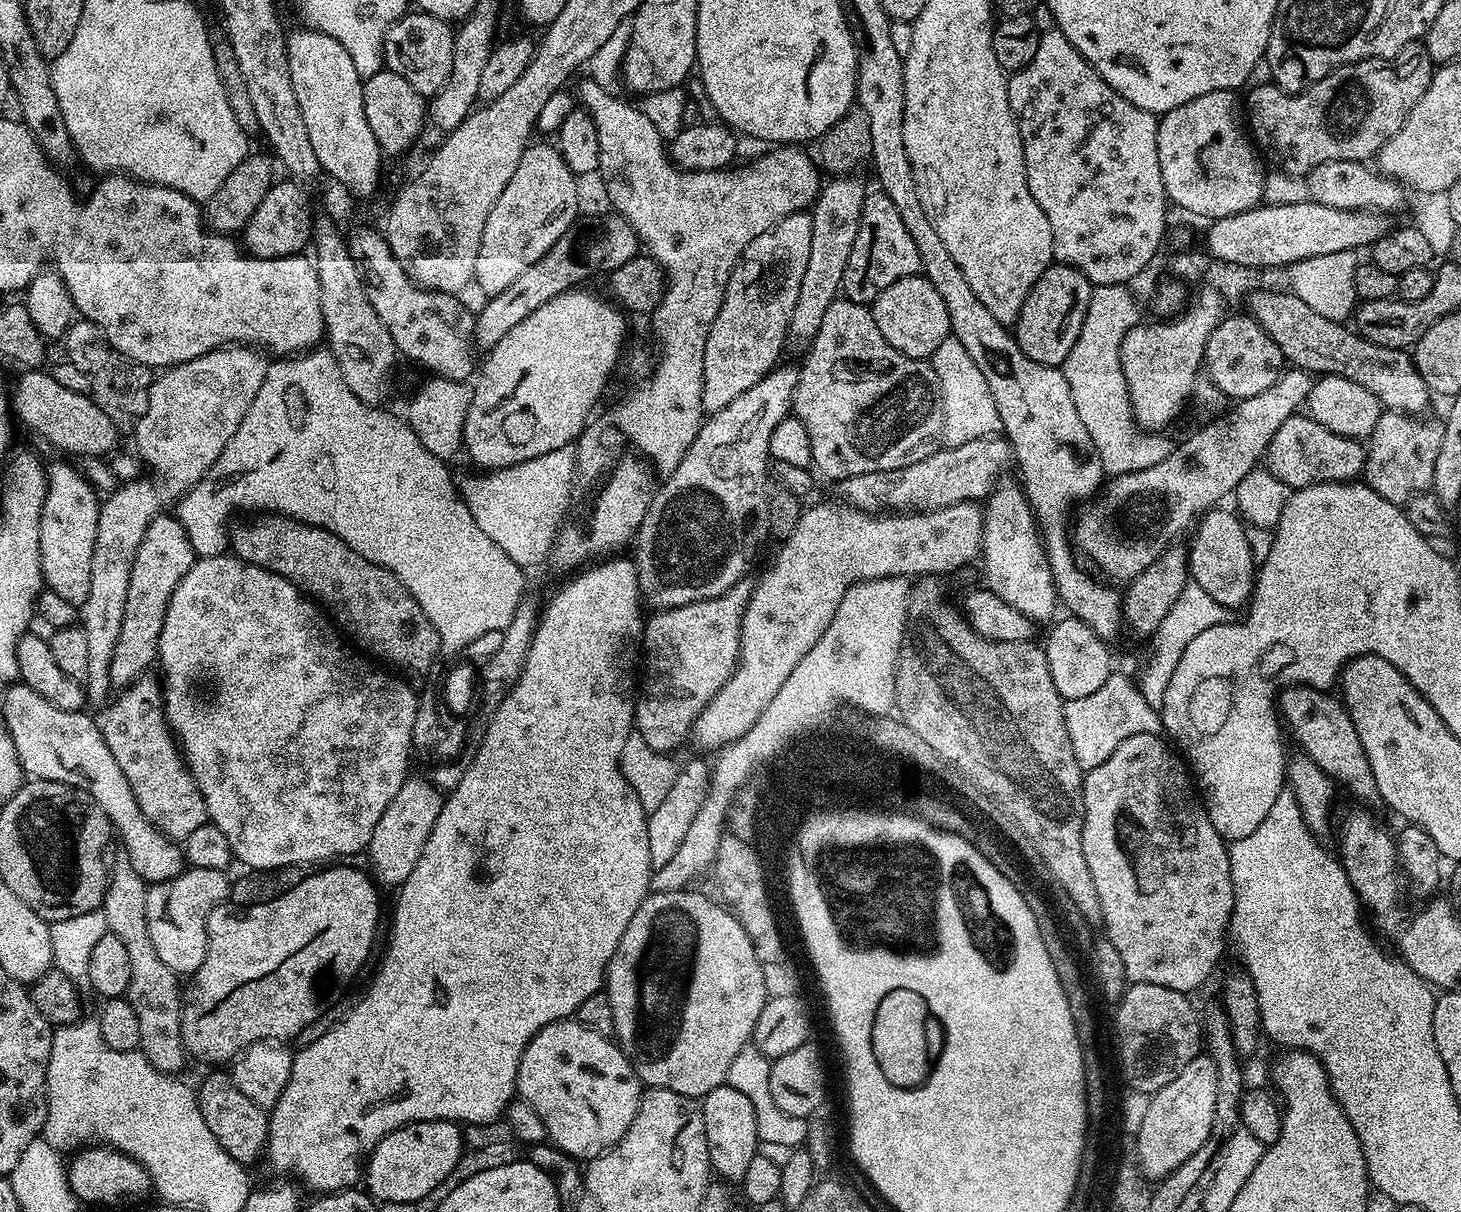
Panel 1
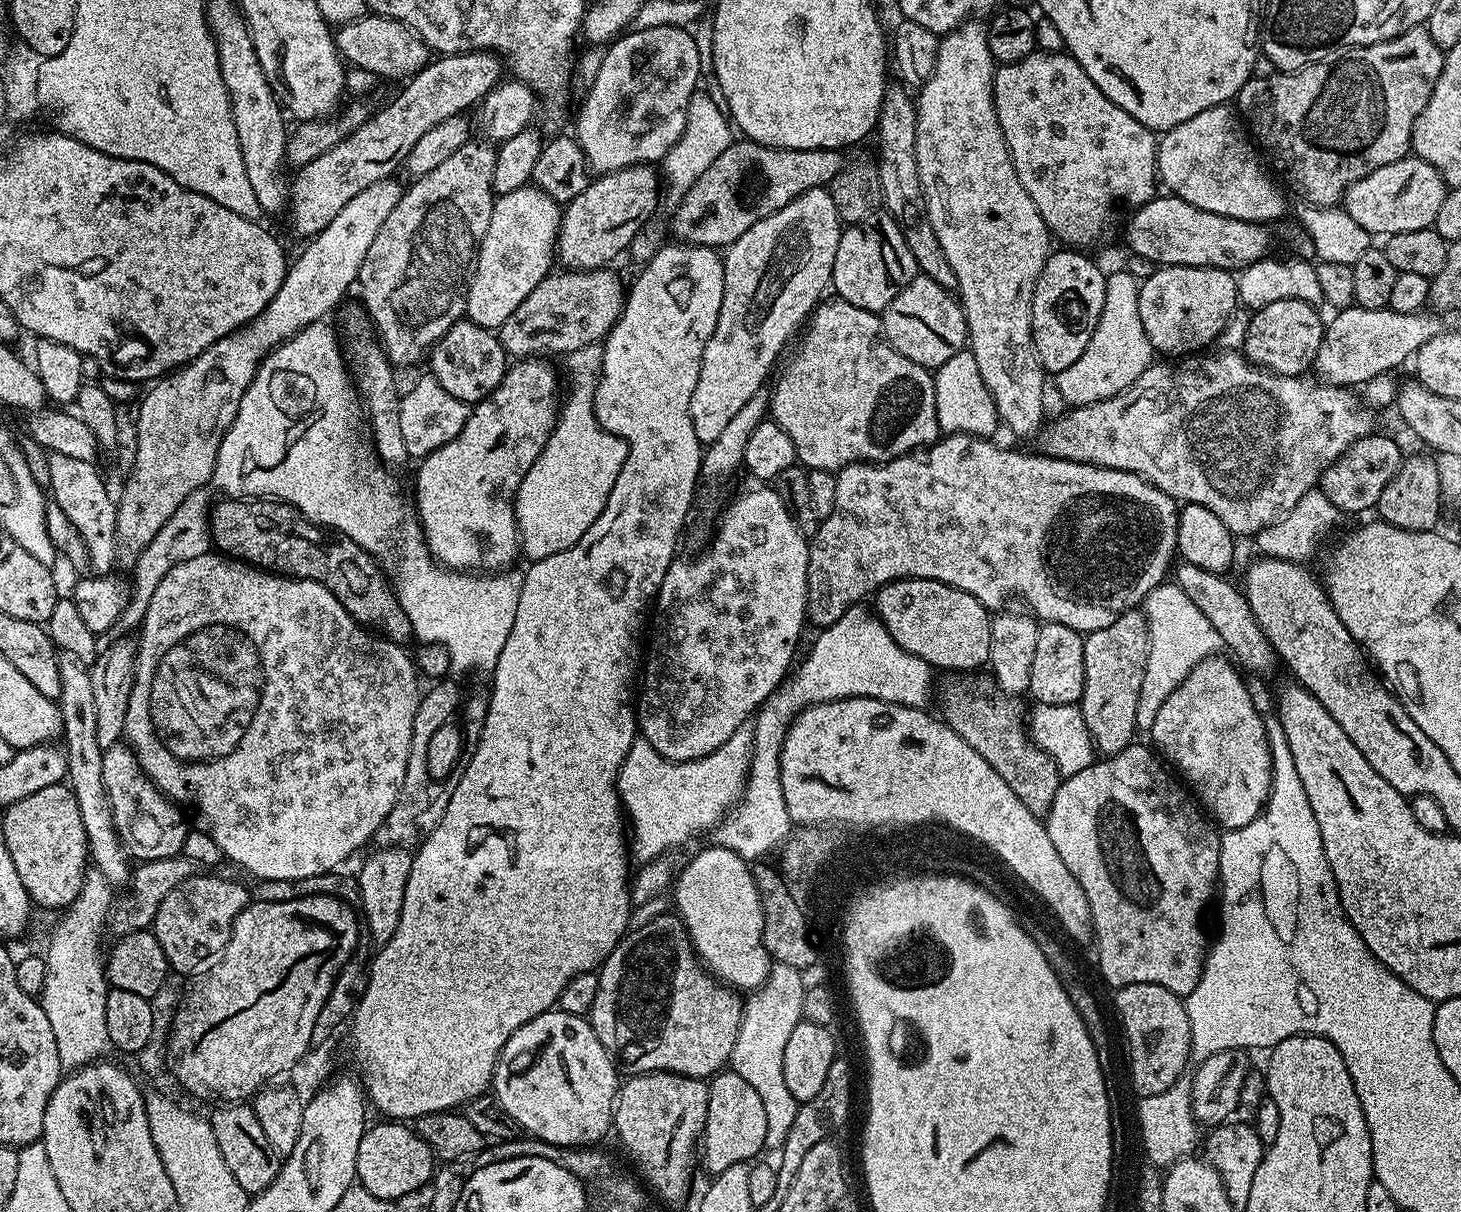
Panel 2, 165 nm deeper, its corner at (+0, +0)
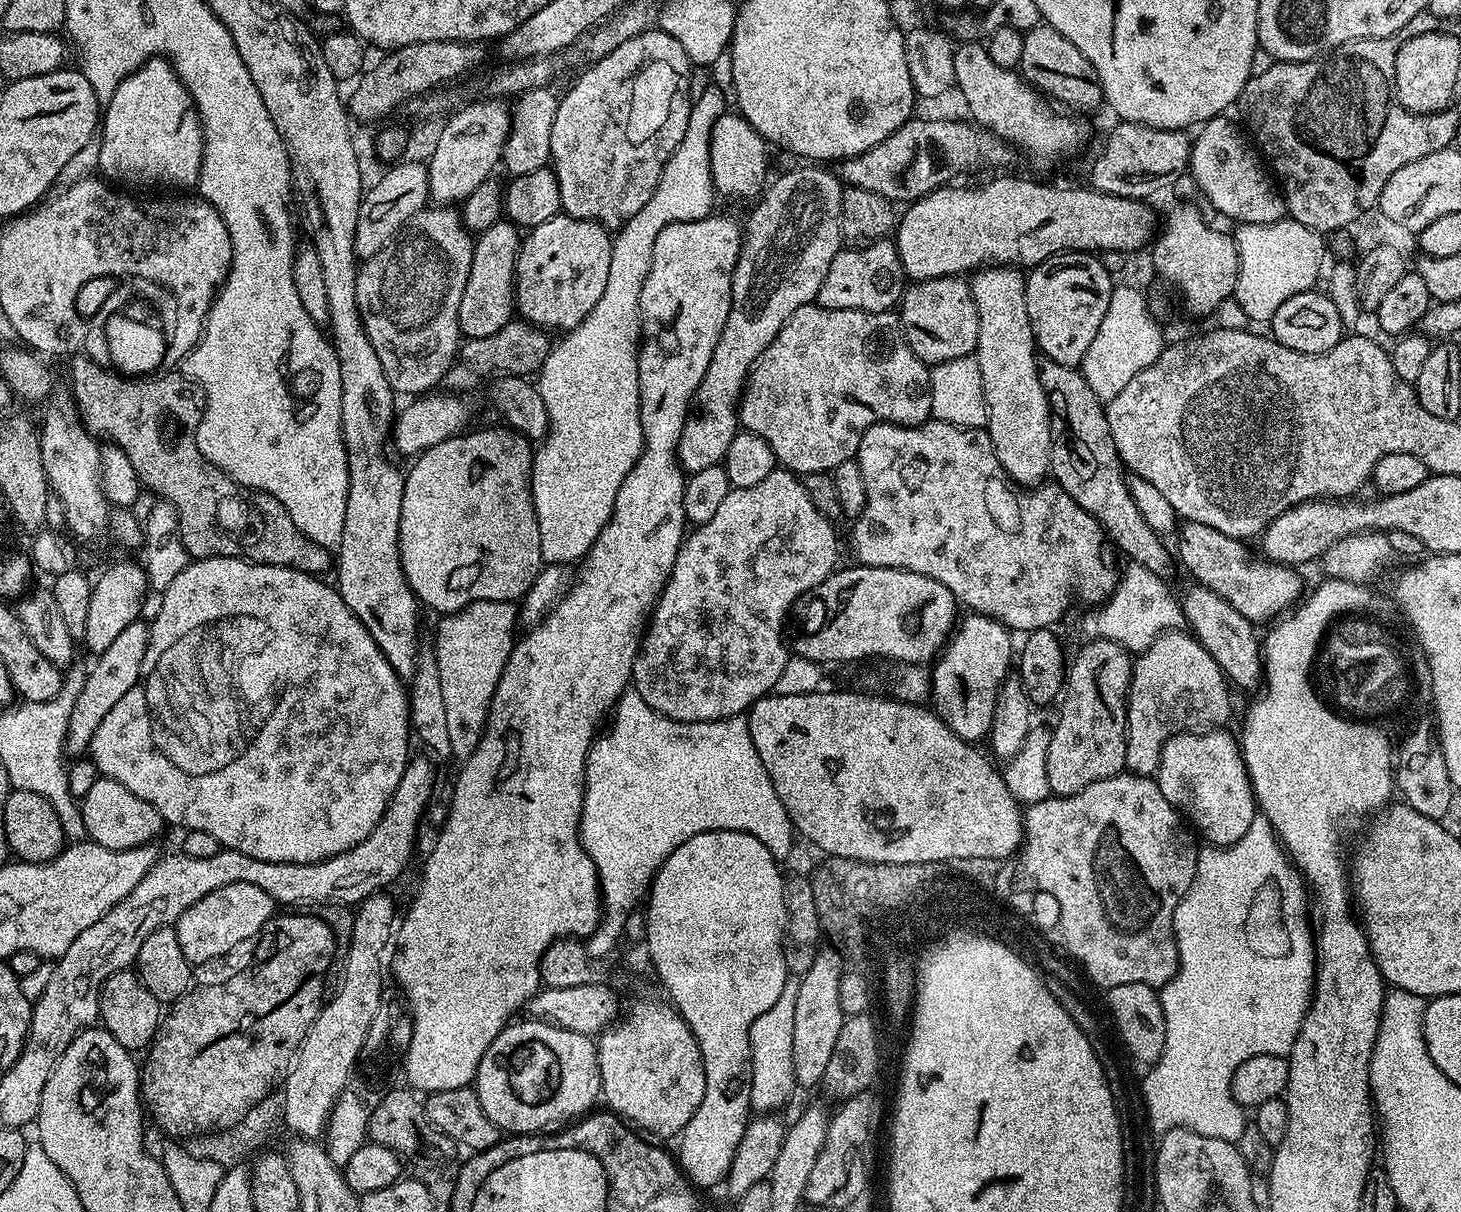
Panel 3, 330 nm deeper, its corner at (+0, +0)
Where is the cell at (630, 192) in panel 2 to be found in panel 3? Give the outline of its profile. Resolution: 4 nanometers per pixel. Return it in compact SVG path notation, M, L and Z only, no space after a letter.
M563 214L550 218L546 222L542 222L542 226L531 229L523 237L520 253L516 259L516 279L514 281L514 308L523 319L536 327L545 330L553 330L557 328L560 334L569 332L574 326L578 326L578 322L582 322L582 318L586 318L586 314L590 314L590 310L594 310L594 305L598 303L598 298L602 298L602 290L606 290L606 277L610 275L610 254L612 253L613 237L610 235L609 229L599 224L597 220L583 220L582 218L574 218L573 216L565 216Z

